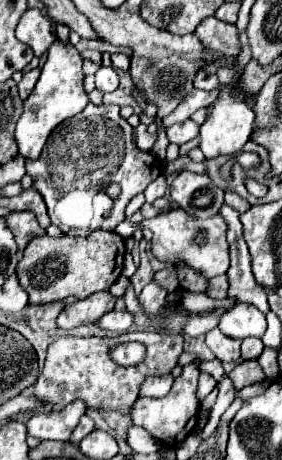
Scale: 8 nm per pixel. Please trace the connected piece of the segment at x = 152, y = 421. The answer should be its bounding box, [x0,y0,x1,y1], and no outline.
[131,362,199,444]

